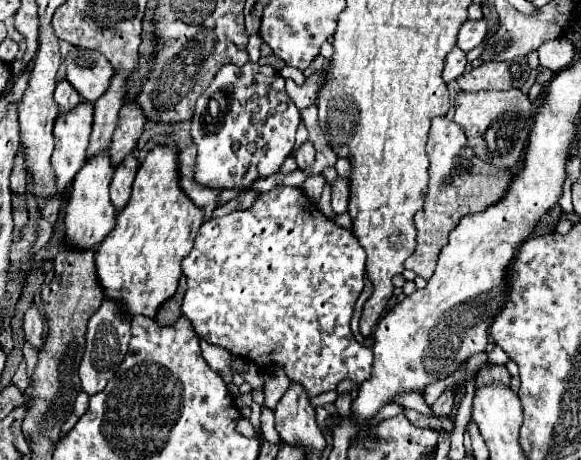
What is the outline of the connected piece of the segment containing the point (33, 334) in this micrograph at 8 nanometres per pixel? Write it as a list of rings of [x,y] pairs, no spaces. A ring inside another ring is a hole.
[[[31,304],[25,312],[23,320],[23,330],[25,330],[25,340],[31,342],[35,348],[41,344],[41,334],[43,334],[43,316],[37,308],[37,304]]]

